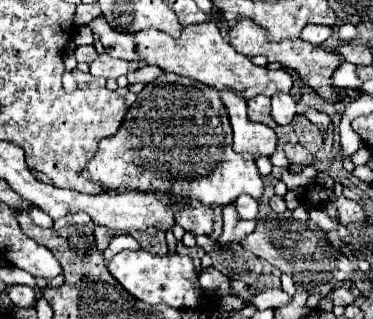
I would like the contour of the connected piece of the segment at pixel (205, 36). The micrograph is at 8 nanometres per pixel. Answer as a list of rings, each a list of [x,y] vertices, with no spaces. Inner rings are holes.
[[[202,23],[202,25],[188,25],[182,29],[182,35],[178,39],[156,31],[156,29],[144,29],[138,33],[132,33],[136,41],[136,55],[146,65],[158,65],[162,71],[176,73],[182,77],[192,77],[200,83],[212,85],[216,89],[232,87],[238,91],[244,99],[252,99],[254,95],[274,95],[274,93],[288,93],[292,89],[294,79],[288,71],[278,69],[270,71],[266,67],[256,67],[250,57],[238,53],[230,43],[224,41],[218,25],[214,23]]]

